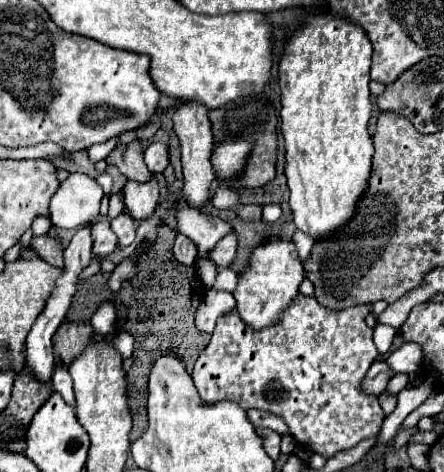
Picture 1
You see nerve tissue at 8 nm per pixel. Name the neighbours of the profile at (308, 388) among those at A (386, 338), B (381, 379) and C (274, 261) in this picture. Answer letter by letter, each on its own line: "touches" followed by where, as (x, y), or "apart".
A: touches (374, 343)
B: touches (363, 378)
C: touches (268, 325)

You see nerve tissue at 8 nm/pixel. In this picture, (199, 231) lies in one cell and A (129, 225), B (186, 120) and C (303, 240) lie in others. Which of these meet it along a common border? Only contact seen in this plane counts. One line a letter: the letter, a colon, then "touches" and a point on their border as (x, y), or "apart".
A: apart
B: touches (192, 206)
C: apart

